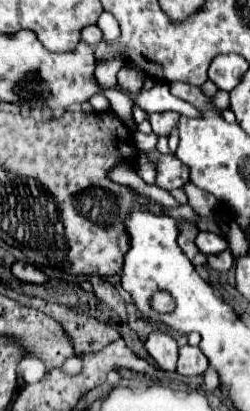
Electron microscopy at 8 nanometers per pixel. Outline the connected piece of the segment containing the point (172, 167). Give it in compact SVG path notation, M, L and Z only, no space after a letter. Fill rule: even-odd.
M150 152L150 158L158 160L158 176L156 176L156 184L164 190L172 190L172 188L182 188L182 184L188 180L188 168L172 154L162 156L160 152Z

